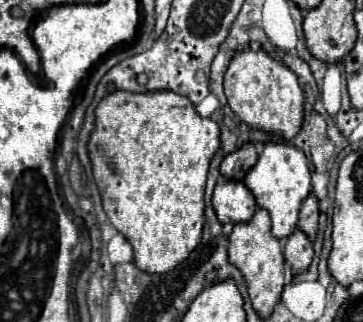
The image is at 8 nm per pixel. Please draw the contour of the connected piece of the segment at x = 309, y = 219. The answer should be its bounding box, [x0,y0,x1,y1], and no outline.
[298,194,318,242]

